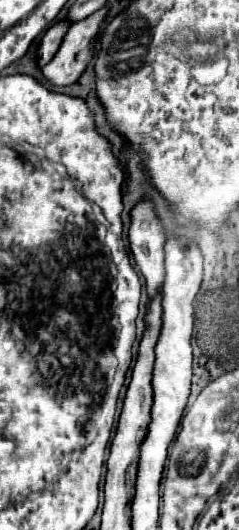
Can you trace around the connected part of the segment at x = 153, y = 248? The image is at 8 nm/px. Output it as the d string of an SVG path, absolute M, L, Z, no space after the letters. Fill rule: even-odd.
M140 201L132 209L130 249L140 273L146 279L148 303L164 285L164 231L150 201Z

